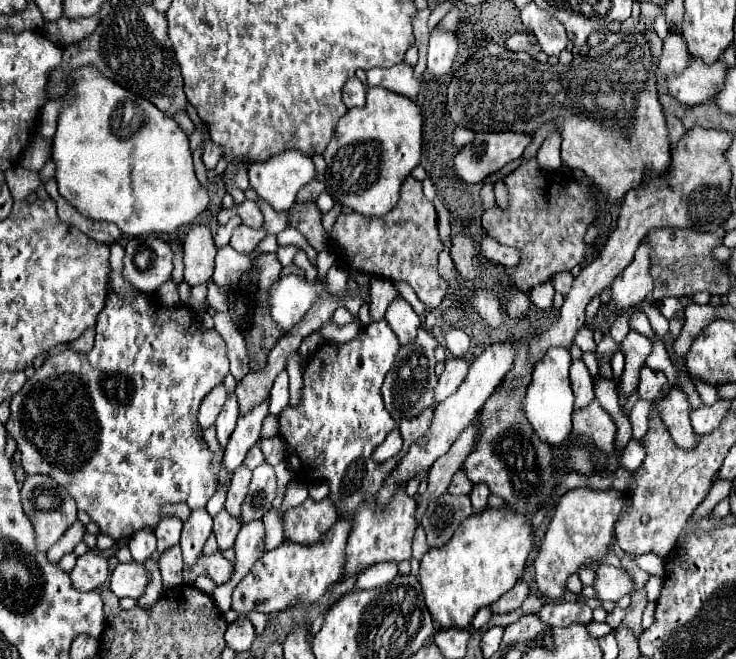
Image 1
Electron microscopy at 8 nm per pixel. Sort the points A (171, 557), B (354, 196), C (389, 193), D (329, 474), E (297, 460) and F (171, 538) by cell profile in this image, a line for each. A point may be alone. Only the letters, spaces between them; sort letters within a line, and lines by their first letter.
A
B C
D E
F

